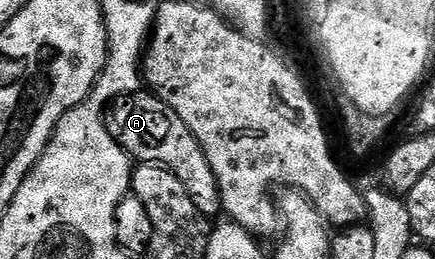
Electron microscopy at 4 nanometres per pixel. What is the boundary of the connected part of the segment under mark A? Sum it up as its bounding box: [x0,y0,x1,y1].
[105,92,222,216]

